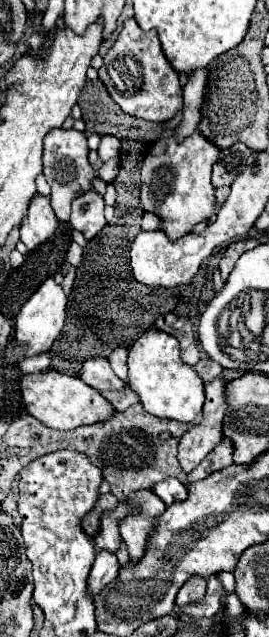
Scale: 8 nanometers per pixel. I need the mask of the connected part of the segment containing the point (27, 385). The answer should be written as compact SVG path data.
M53 369L21 377L21 399L29 415L39 419L43 425L59 431L107 421L115 413L115 409L109 407L109 401L99 391L93 391L79 377L69 377Z

